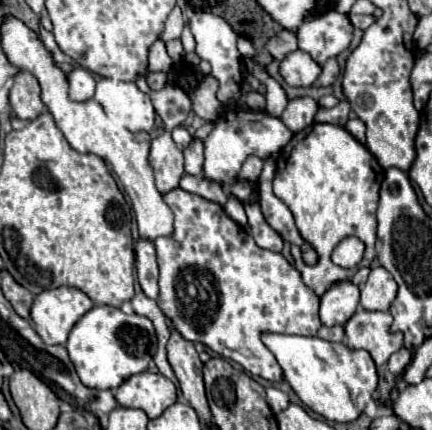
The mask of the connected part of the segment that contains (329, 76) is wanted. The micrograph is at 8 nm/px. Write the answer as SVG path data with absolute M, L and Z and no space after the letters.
M332 58L332 60L328 60L326 64L322 64L322 72L320 72L320 76L316 78L316 82L314 82L312 86L314 86L314 88L318 88L318 86L330 86L330 84L336 80L338 74L340 74L338 62Z

